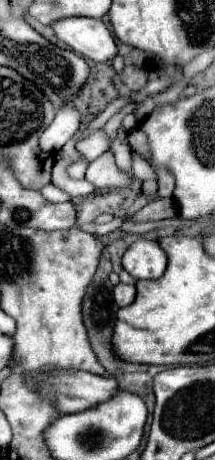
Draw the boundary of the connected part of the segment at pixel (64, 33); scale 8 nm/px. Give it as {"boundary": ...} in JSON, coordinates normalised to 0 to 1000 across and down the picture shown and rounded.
{"boundary":[[[316,39],[251,52],[260,78],[326,100],[353,117],[381,117],[437,135],[502,135],[549,117],[530,74],[474,43],[419,39]]]}

